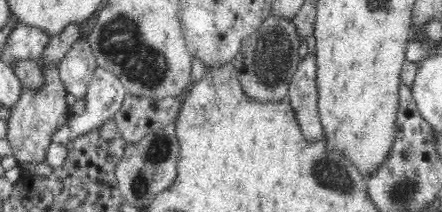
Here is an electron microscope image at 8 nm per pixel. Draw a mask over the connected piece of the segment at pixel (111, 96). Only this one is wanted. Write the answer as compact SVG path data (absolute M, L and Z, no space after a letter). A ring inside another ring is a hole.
M97 68L85 95L86 109L71 115L68 122L50 133L50 141L66 145L67 141L86 134L113 118L123 103L126 91L119 78L110 71Z

